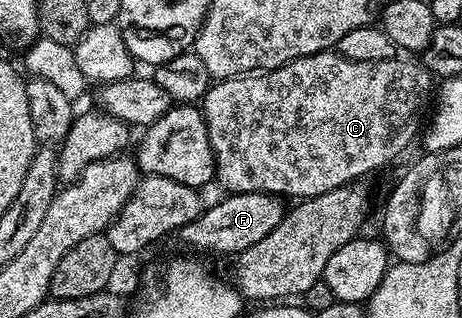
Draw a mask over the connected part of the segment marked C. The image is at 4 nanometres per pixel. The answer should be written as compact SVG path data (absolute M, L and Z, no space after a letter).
M332 49L320 50L317 54L308 54L302 58L291 60L282 66L276 66L273 70L243 74L239 78L222 78L214 81L205 91L204 98L200 99L199 106L205 115L207 124L207 136L211 140L211 152L213 153L213 165L215 167L216 181L221 187L231 194L275 194L286 199L304 200L323 196L323 192L331 192L340 186L347 186L361 180L364 174L377 170L380 166L388 164L392 158L397 158L409 146L409 141L418 134L423 126L421 113L425 110L425 101L430 101L435 90L435 82L428 70L420 61L408 62L405 58L394 56L378 62L356 62L347 60L342 54Z

